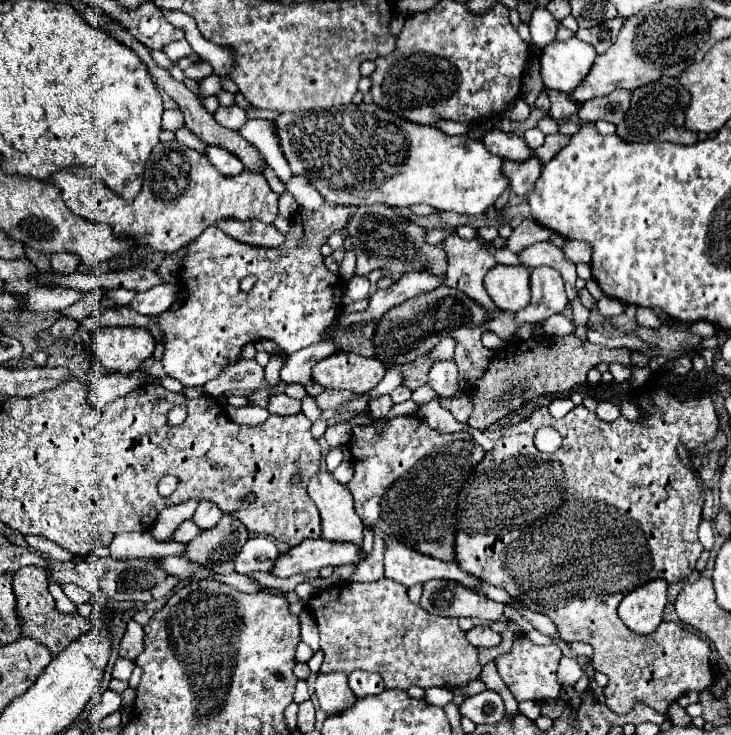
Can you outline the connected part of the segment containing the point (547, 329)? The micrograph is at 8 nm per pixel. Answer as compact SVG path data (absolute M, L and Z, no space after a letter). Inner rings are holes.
M556 314L556 316L550 316L546 322L540 322L540 326L544 328L544 336L566 336L566 334L572 334L576 328L570 320L566 320L562 314Z

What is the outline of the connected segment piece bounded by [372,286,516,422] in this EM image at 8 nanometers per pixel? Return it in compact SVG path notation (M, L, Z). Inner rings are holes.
M434 288L432 292L424 292L420 296L414 296L412 300L406 300L404 304L398 304L396 308L390 308L378 322L376 322L376 332L372 338L374 350L376 350L376 358L388 368L388 366L404 366L410 364L412 360L416 360L418 356L428 354L438 340L442 338L452 338L456 340L456 354L454 354L454 362L458 364L460 370L468 370L468 374L460 374L460 382L458 382L458 392L452 396L452 406L450 412L454 414L454 418L458 422L466 422L472 414L472 396L470 396L470 388L474 388L478 384L478 380L484 376L492 352L488 348L482 346L480 336L484 332L484 328L488 328L496 332L502 340L510 340L516 326L514 326L514 314L512 312L500 312L498 316L494 316L494 320L486 318L486 312L474 304L468 296L464 296L462 292L458 292L456 288Z

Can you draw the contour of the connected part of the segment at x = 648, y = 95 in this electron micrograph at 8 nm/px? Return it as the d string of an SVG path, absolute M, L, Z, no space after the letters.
M662 76L660 80L640 86L632 92L632 104L624 122L618 124L618 136L628 142L676 142L696 144L698 134L684 126L686 110L690 106L690 92L678 82L678 78Z

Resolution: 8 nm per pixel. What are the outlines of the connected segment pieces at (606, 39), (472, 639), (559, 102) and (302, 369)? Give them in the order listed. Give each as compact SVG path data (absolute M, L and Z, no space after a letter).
M612 18L612 20L606 20L604 24L598 24L598 26L588 28L588 30L580 28L576 32L576 38L592 44L598 54L604 54L610 48L610 44L616 42L620 28L622 28L622 18Z
M474 626L466 632L466 638L476 648L494 648L500 644L500 634L488 626Z
M544 88L544 92L548 92L548 98L552 102L552 108L550 108L550 116L554 116L554 120L566 120L566 118L572 118L578 114L578 108L580 104L574 102L568 94L560 94L560 92L554 92Z
M320 340L296 354L292 354L286 362L284 362L284 368L280 372L280 378L284 382L302 382L302 384L308 384L312 378L312 368L318 364L318 360L322 358L328 358L330 354L338 352L338 344L336 342L326 342L326 340Z

